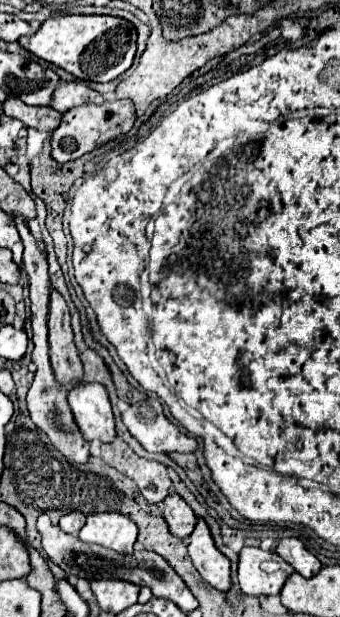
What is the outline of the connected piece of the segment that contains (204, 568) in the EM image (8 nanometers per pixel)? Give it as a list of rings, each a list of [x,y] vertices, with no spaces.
[[[202,518],[198,520],[198,524],[192,532],[188,552],[190,552],[194,568],[198,570],[198,574],[202,574],[202,578],[210,586],[214,586],[216,590],[222,590],[222,592],[228,592],[232,588],[230,560],[214,546],[210,530]]]

